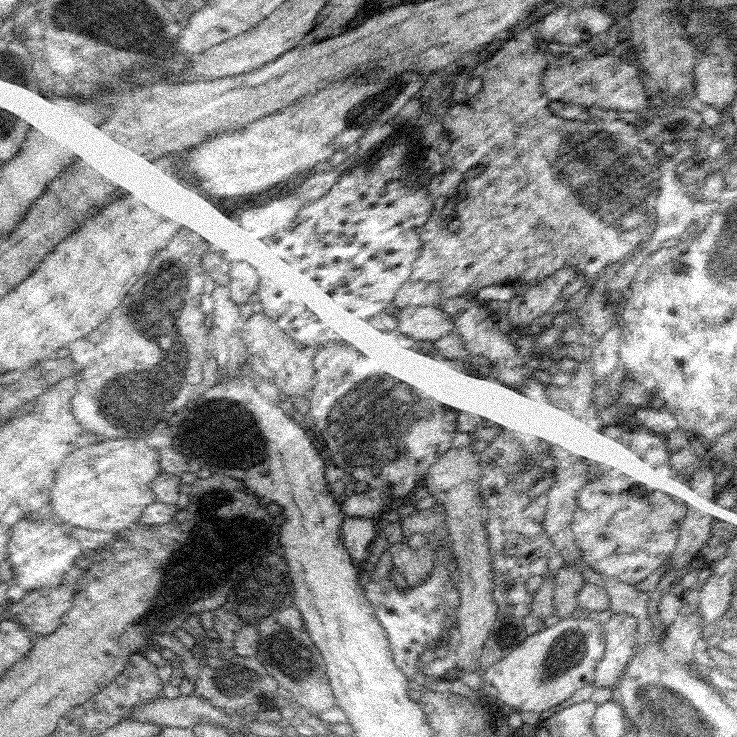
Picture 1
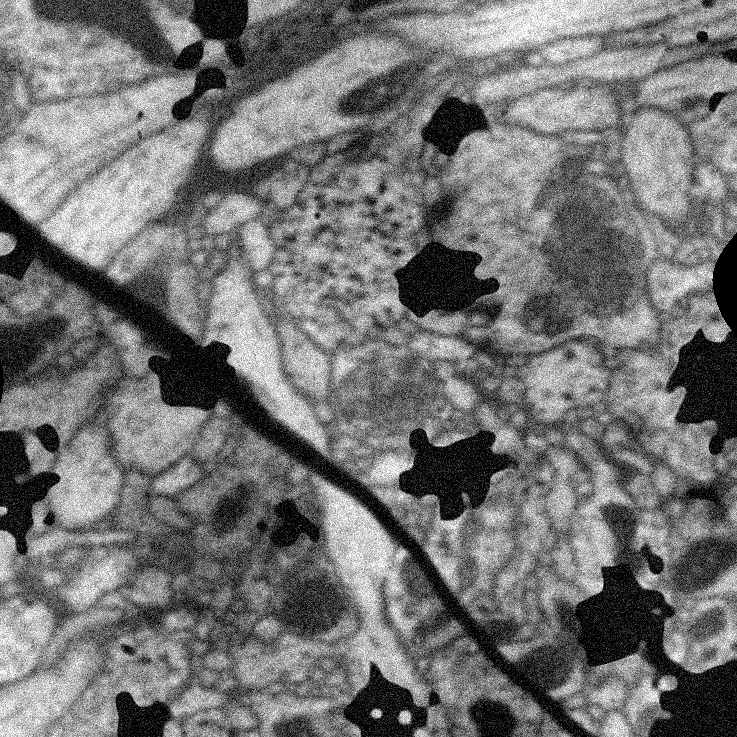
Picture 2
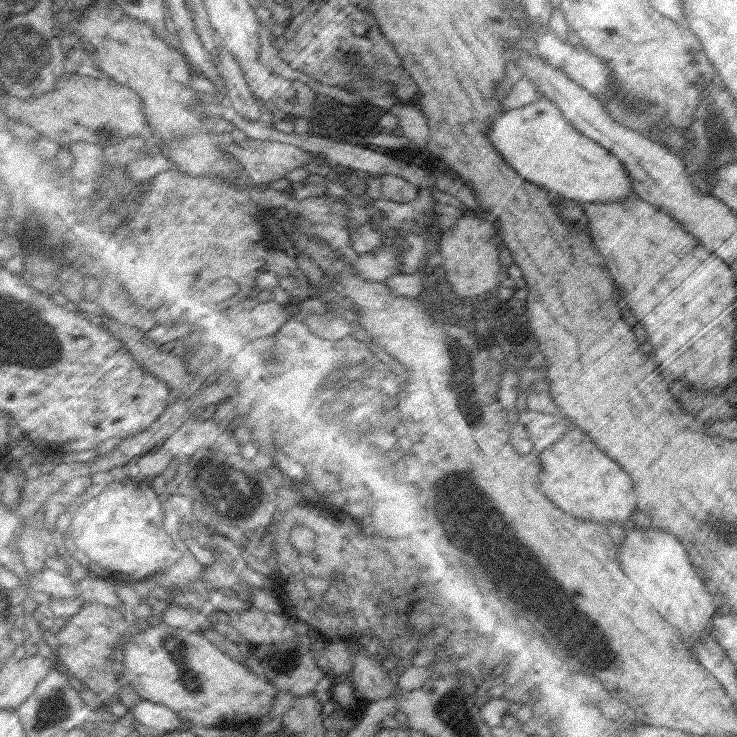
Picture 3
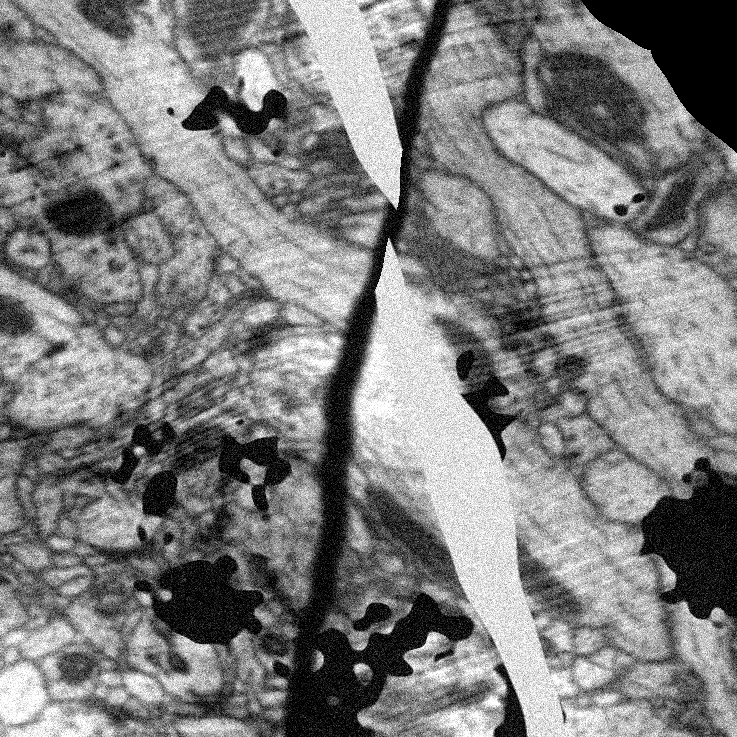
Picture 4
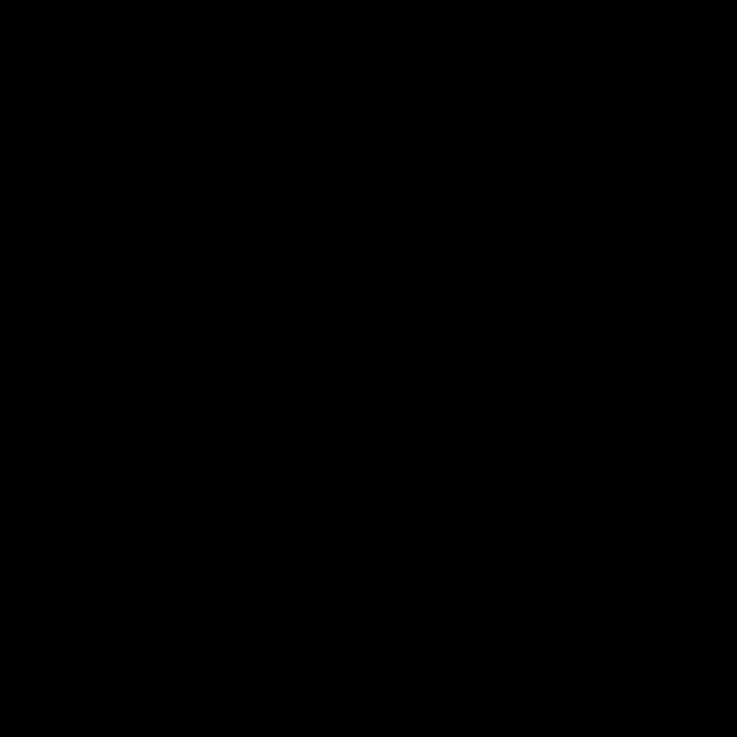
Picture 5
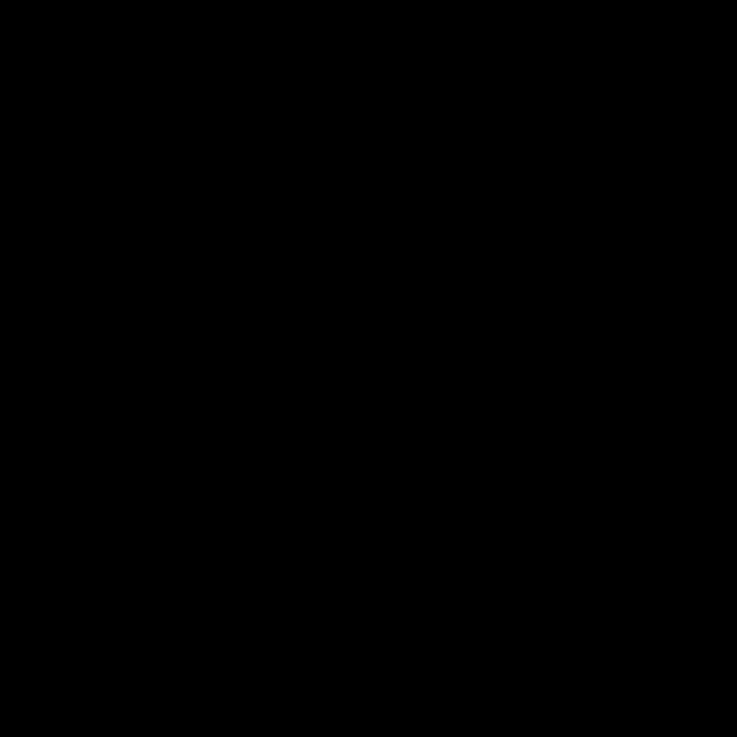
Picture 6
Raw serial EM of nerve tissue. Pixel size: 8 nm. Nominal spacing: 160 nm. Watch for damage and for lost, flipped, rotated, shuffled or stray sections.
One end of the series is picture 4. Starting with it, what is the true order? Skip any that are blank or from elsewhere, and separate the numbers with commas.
4, 3, 1, 2

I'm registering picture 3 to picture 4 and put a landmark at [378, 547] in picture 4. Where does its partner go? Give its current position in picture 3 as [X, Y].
[449, 559]

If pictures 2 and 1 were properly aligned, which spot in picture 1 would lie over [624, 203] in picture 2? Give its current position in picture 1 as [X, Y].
[643, 146]

